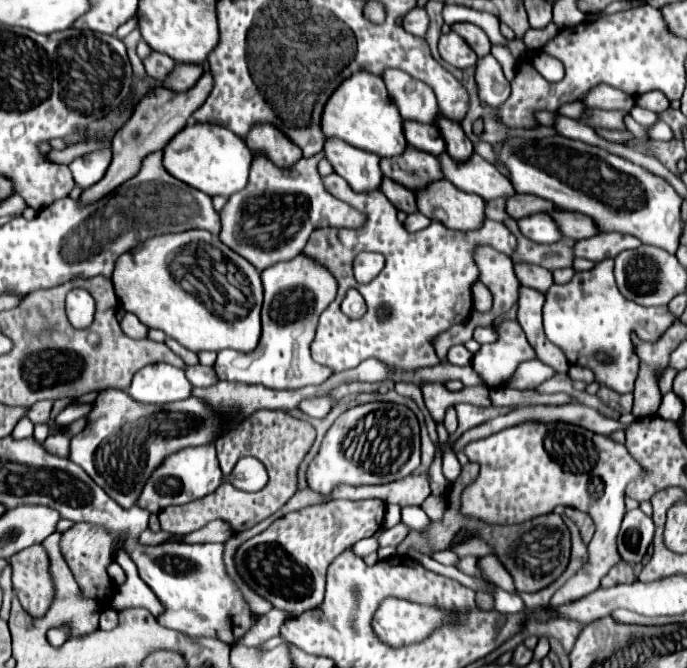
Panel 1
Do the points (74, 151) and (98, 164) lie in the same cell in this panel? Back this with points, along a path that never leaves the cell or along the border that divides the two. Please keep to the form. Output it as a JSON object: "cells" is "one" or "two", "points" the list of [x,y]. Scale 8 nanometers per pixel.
{"cells":"two","points":[[69,166],[76,158],[80,158],[80,156],[84,156],[84,154],[90,154],[90,152],[99,150],[103,147],[110,146]]}

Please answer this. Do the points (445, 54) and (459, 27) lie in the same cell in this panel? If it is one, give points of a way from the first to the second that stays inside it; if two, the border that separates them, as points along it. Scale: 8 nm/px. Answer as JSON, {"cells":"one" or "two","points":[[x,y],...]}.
{"cells":"two","points":[[452,31],[456,32],[456,34],[459,34],[468,43],[468,46],[470,46],[470,48],[472,48],[472,50],[476,52],[479,59]]}

